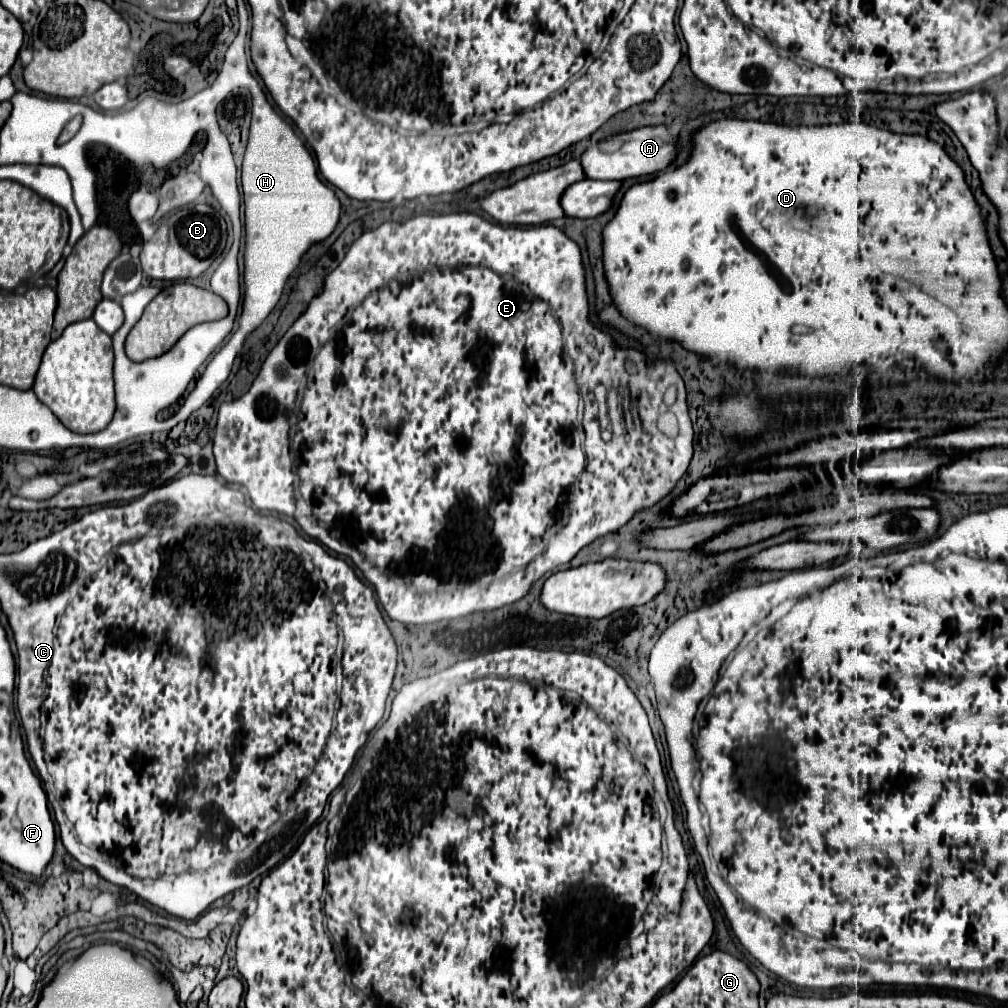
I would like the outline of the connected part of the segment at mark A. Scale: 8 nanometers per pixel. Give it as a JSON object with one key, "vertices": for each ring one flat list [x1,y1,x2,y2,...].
{"vertices":[[650,126,650,128,632,130,632,132,622,132,622,136,608,136,600,144,590,146,582,154,580,164,582,164,586,178,626,180,626,178,646,176,656,170,664,170,668,162,674,158,674,152,676,152,676,138,664,126]]}

